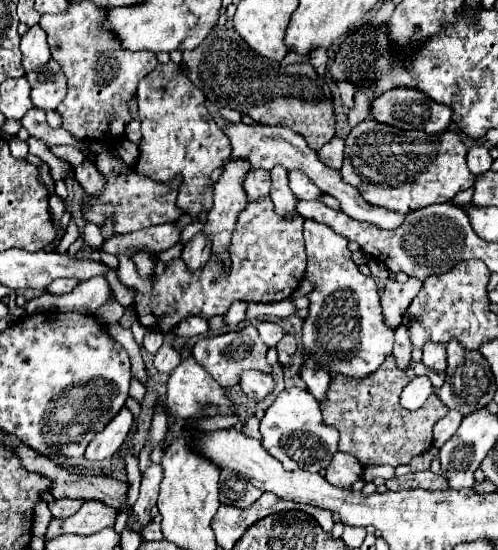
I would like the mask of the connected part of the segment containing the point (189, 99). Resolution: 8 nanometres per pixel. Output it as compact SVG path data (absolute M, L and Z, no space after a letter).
M174 62L158 64L154 72L140 80L138 114L142 140L138 144L140 160L134 170L158 182L168 182L180 174L184 182L178 192L178 206L194 218L202 212L202 208L212 208L210 174L232 154L232 146L224 130L218 128L208 114L204 94L188 80L182 66Z

